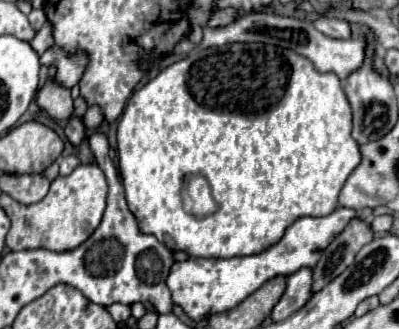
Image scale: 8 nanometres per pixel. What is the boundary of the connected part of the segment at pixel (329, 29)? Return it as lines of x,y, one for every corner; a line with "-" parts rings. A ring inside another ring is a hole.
322,17
322,19
314,21
314,27
318,31
322,31
324,35
334,37
334,39
348,39
350,37
350,25
346,21
340,21
340,19

